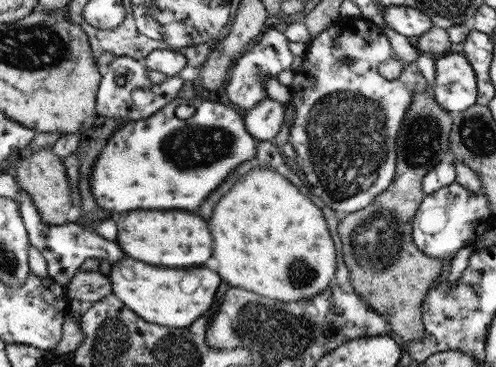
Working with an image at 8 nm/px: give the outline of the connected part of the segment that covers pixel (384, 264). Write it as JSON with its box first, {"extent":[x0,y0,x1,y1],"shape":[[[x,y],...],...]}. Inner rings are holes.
{"extent":[338,92,452,342],"shape":[[[427,92],[413,94],[413,102],[403,118],[393,147],[397,155],[395,178],[371,204],[349,213],[338,224],[338,233],[343,240],[343,262],[351,273],[353,292],[369,298],[370,308],[381,314],[389,329],[405,342],[425,337],[422,303],[431,290],[431,284],[437,278],[443,278],[441,270],[446,260],[431,257],[415,247],[412,224],[426,195],[422,187],[423,177],[435,168],[450,148],[452,124],[452,114],[439,106]]]}

